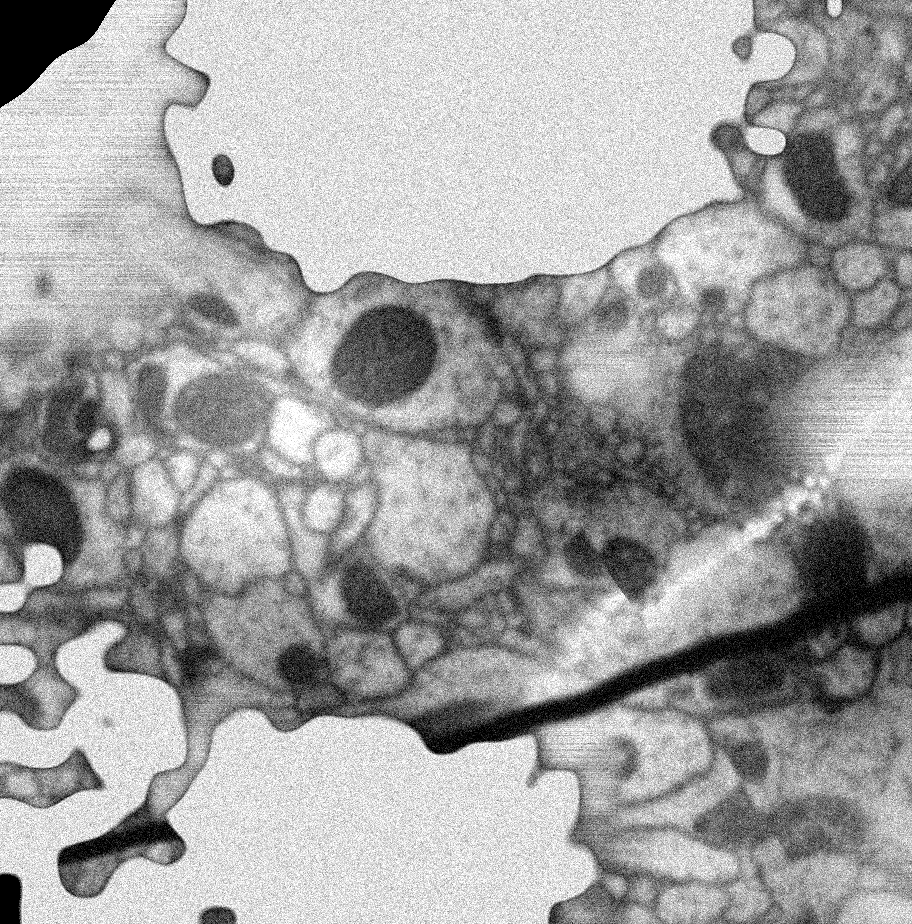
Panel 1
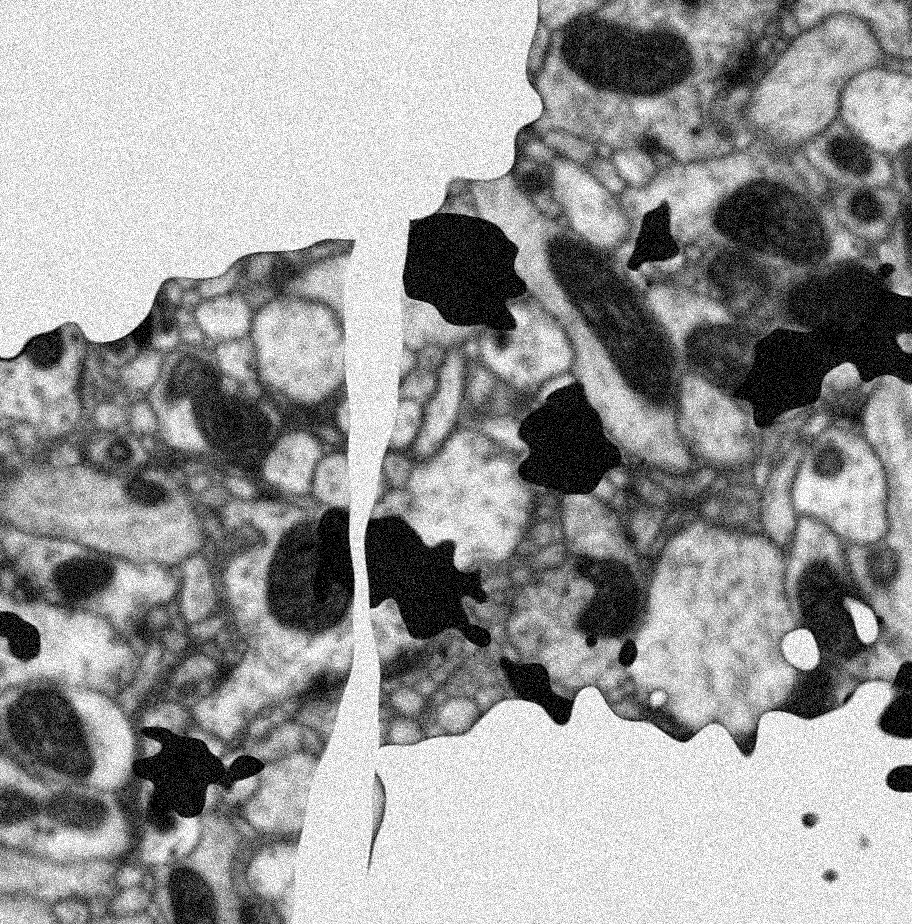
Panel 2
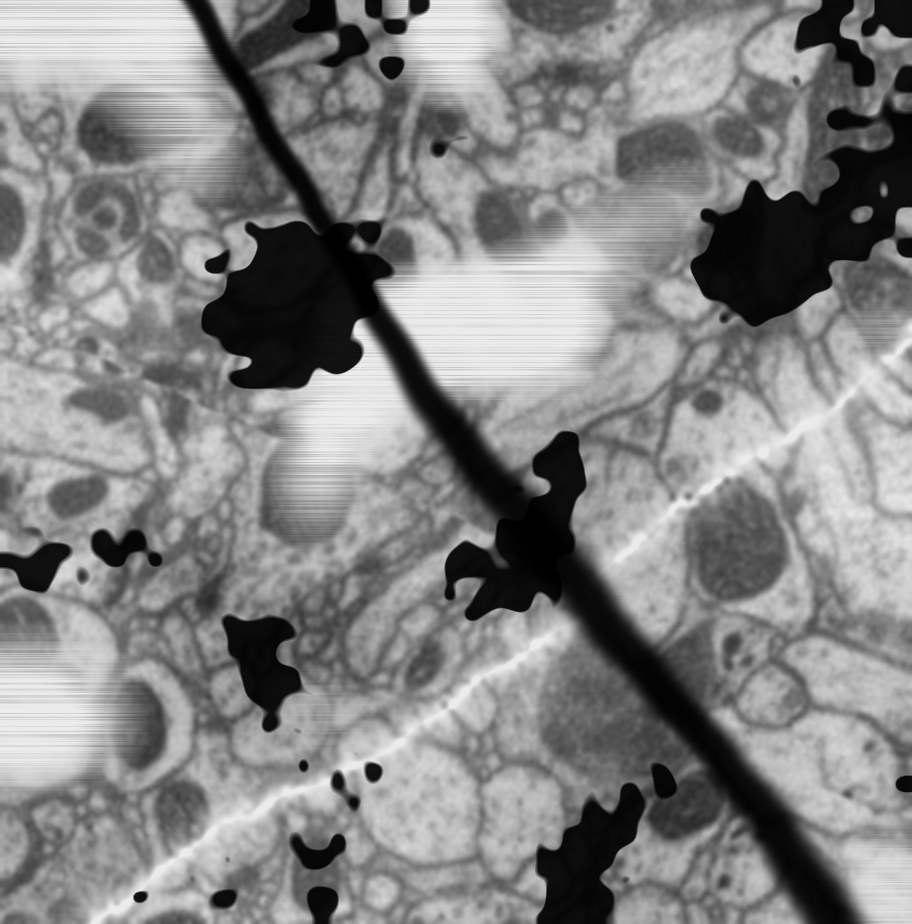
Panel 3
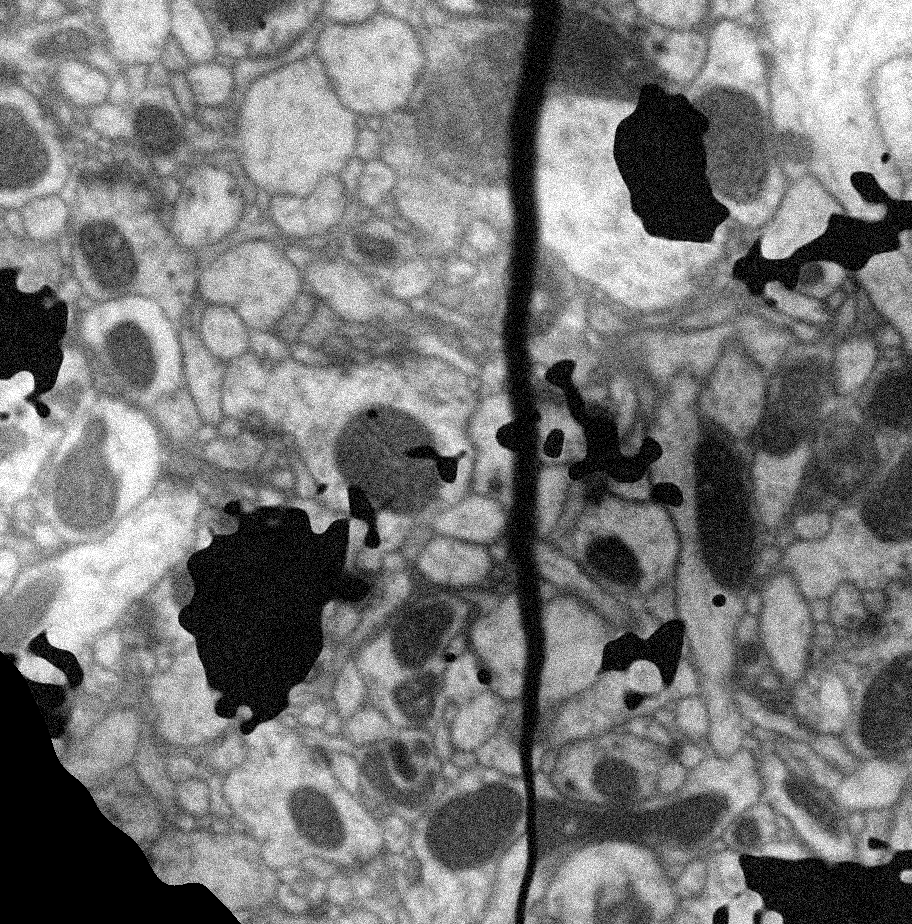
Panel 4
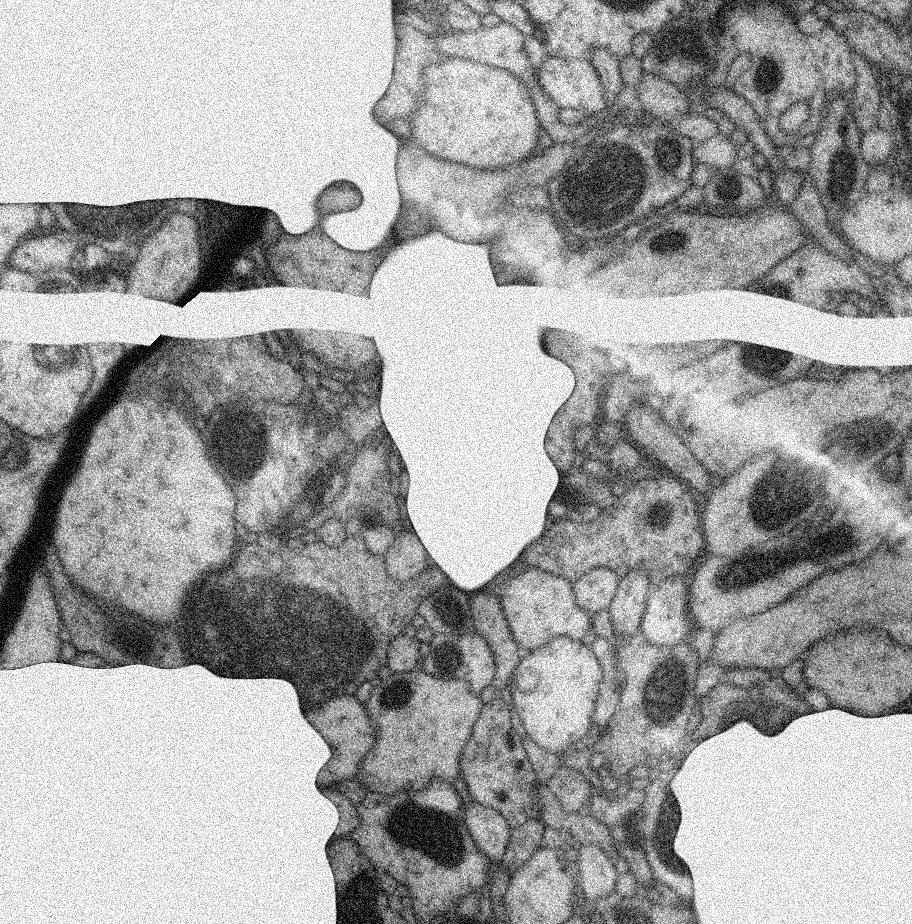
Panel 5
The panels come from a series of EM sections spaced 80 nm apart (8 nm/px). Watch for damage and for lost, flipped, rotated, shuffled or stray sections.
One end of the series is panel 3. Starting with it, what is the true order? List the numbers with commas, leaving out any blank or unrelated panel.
3, 4, 2, 1, 5

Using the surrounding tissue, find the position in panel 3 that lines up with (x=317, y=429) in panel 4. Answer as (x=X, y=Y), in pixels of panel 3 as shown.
(x=260, y=556)

